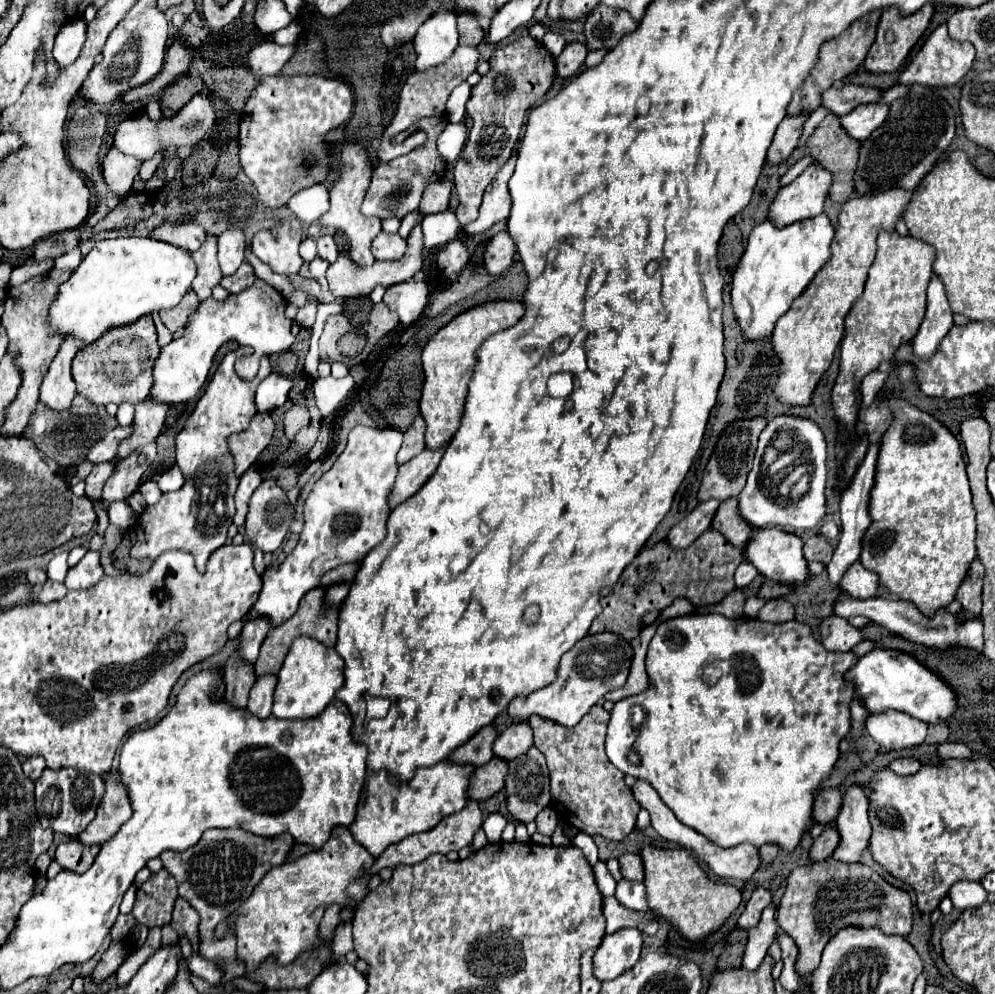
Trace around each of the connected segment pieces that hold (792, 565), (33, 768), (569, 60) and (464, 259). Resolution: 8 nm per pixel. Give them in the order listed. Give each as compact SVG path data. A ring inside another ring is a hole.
M765 528L755 530L753 540L749 540L749 548L743 552L745 562L753 564L759 574L765 578L789 584L789 586L801 586L807 582L807 560L803 558L803 540L795 534L789 534L779 528Z
M31 756L31 758L25 758L25 762L23 762L23 772L31 780L37 780L41 776L43 768L45 768L45 760L41 760L41 756Z
M569 42L565 46L565 50L561 52L561 56L557 58L557 74L561 78L571 78L575 76L585 62L587 56L587 46L583 42Z
M459 238L449 240L437 256L437 264L447 278L455 278L465 268L467 262L469 262L469 250Z

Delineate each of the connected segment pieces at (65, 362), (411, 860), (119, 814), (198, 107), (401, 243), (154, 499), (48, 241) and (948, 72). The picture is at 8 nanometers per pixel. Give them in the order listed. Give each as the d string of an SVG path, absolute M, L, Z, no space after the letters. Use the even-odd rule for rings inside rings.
M65 340L43 378L39 400L53 410L65 410L75 398L75 382L71 378L71 360L81 350L77 340Z
M469 800L461 812L443 818L433 830L421 832L421 834L413 834L413 836L409 836L409 838L405 838L405 840L401 840L397 844L393 844L393 846L389 846L381 854L381 858L375 860L375 864L369 868L369 876L379 874L383 868L395 868L395 866L401 866L401 864L413 866L417 862L423 862L431 854L447 854L451 850L461 850L463 846L469 846L471 844L475 832L481 828L481 822L483 822L483 814L479 810L479 802Z
M113 770L105 776L105 794L99 802L95 820L81 832L79 840L87 846L109 842L117 830L129 820L131 804L125 784L121 784L121 772Z
M197 94L193 96L193 100L189 104L185 104L179 114L175 114L173 118L163 118L159 124L155 124L153 120L145 118L145 116L131 116L121 120L117 134L113 138L113 146L119 148L125 154L131 154L139 160L149 160L157 150L165 150L167 146L195 146L197 142L201 142L207 134L211 134L215 124L215 112L213 112L213 104L205 94Z
M381 232L371 244L371 252L377 260L397 260L405 254L405 248L405 240L399 234L389 232Z
M147 480L145 484L141 484L139 486L139 492L143 494L143 498L145 498L145 502L151 506L151 504L157 504L159 502L159 498L161 498L161 490L159 490L159 486L157 486L157 482L155 480Z
M75 228L75 230L65 230L65 232L59 232L59 234L51 234L51 236L43 238L43 242L39 240L39 242L33 246L33 256L35 256L37 260L63 256L65 252L69 252L71 248L75 248L75 246L79 244L79 234L81 234L79 228Z
M941 24L935 32L931 32L927 42L917 52L917 56L903 70L899 82L901 84L923 84L923 86L951 86L951 84L957 84L967 74L973 60L975 60L973 44L951 40L947 34L947 26Z

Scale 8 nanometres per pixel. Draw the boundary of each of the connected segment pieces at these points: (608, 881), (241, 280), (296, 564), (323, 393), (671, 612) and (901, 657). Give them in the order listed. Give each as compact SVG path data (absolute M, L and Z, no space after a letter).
M597 862L593 866L593 872L595 872L595 880L597 880L597 886L601 890L603 896L613 896L615 894L615 880L613 876L607 872L605 864L603 862Z
M243 262L243 266L239 268L239 272L235 272L233 276L223 276L221 278L221 286L229 292L229 294L237 294L239 290L247 288L249 284L253 284L255 280L255 272L253 266L249 262Z
M355 426L349 434L349 442L345 452L337 458L331 470L327 470L313 486L307 502L305 502L305 526L299 534L299 542L295 550L283 560L279 568L265 570L263 572L263 592L247 618L265 618L271 622L271 626L279 626L285 620L289 620L299 606L299 600L313 588L321 586L321 578L325 572L363 560L365 554L375 548L383 538L385 538L385 522L389 516L389 504L387 498L391 494L393 482L397 478L397 462L395 456L401 448L401 438L403 434L395 428L371 428L371 426Z
M332 376L317 378L313 384L313 392L315 392L317 406L319 406L321 414L323 416L331 414L349 396L353 386L355 386L355 382L351 376L345 376L341 380L335 380Z
M677 598L669 608L663 610L663 614L659 616L659 620L665 620L665 618L675 618L675 616L685 616L685 614L693 614L693 604L685 598Z
M875 648L867 652L857 660L851 672L845 674L845 680L853 684L857 698L865 704L865 708L869 708L869 712L883 712L893 708L899 712L907 712L909 716L927 724L935 724L947 720L957 708L953 690L939 676L935 676L935 672L927 670L913 656L899 650Z

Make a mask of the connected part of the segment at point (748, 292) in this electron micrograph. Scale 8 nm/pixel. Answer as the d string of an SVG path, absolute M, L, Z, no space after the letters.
M825 214L775 228L769 220L753 228L747 248L731 276L731 304L741 332L751 340L771 336L777 320L791 308L793 300L811 284L813 276L827 264L835 228Z

